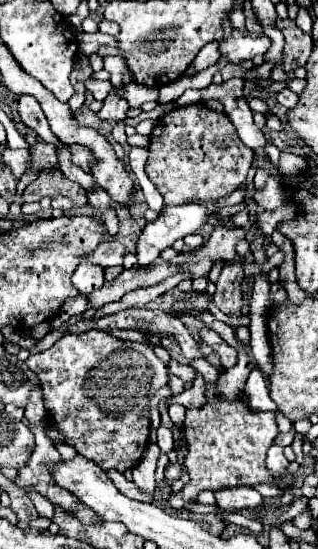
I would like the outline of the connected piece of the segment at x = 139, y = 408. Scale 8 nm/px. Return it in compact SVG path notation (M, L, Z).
M88 330L84 334L60 338L50 350L32 354L26 364L40 378L48 422L64 436L64 444L70 444L78 454L94 460L102 470L118 470L120 474L142 460L150 434L148 404L150 398L168 382L168 368L154 354L150 344L124 342L104 330Z

